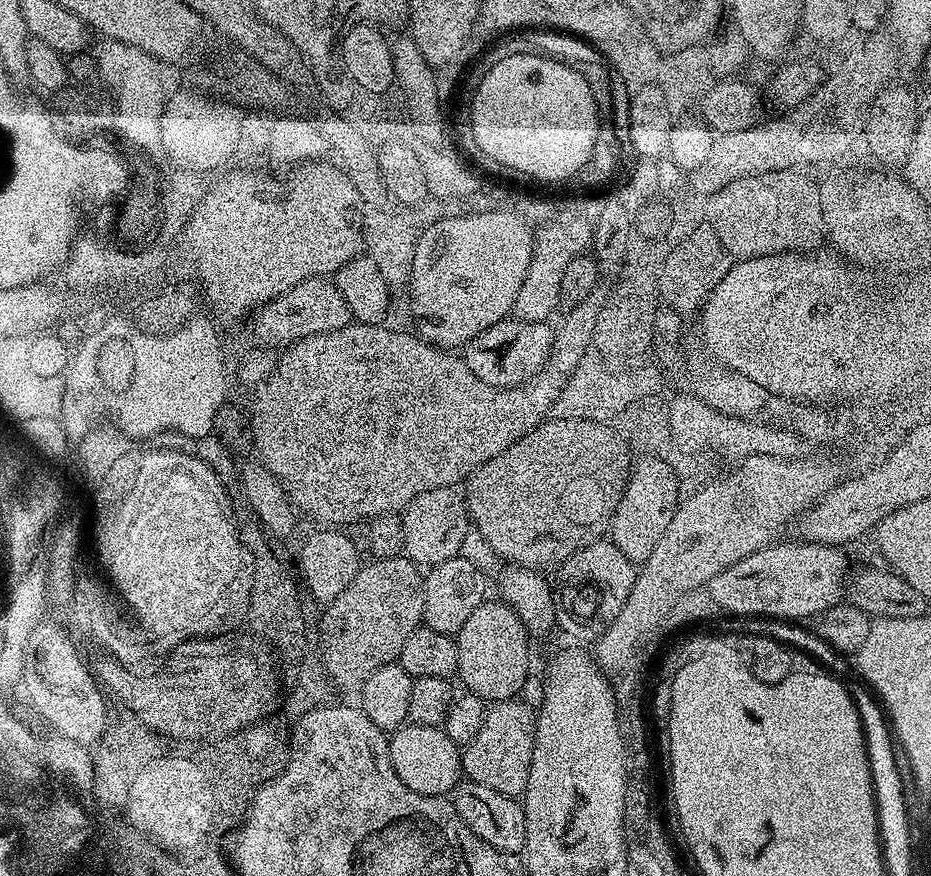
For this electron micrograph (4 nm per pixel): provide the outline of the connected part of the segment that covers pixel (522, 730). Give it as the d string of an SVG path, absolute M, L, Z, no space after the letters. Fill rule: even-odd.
M521 700L495 701L479 730L463 747L461 769L465 777L507 797L521 797L528 786L535 747L537 713Z

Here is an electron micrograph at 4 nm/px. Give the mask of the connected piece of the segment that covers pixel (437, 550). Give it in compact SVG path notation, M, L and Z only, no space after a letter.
M435 488L415 496L401 515L405 555L418 566L429 568L459 555L464 534L470 527L468 507L457 489Z

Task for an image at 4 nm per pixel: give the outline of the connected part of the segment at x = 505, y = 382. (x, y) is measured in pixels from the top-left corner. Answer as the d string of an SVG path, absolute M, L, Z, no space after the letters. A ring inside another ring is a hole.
M515 318L499 320L463 345L462 355L466 366L470 366L470 370L482 378L482 382L490 382L490 386L513 388L515 384L522 384L539 371L552 351L554 332L548 326L544 322L526 322Z

